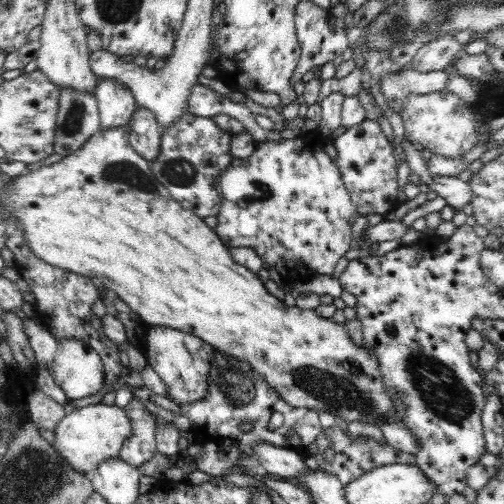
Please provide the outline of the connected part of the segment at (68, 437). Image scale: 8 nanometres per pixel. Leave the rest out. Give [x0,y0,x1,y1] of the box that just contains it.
[52,402,131,475]

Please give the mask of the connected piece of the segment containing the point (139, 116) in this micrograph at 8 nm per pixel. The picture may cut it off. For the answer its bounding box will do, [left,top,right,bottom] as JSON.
[129,107,161,162]

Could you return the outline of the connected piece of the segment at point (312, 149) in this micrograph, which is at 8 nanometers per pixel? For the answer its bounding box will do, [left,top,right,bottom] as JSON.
[216,128,358,283]

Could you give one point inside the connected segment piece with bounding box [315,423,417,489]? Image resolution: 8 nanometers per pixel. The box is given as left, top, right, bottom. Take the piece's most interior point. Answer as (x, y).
(355, 456)

